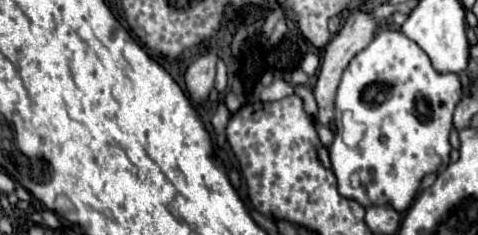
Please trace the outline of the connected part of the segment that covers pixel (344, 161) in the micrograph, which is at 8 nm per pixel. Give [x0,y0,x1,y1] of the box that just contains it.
[328,29,462,213]

